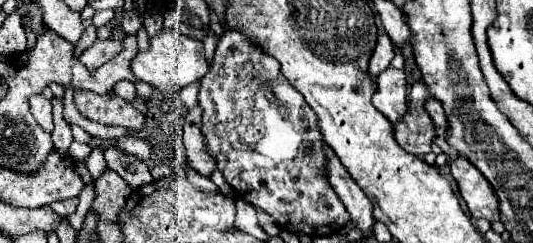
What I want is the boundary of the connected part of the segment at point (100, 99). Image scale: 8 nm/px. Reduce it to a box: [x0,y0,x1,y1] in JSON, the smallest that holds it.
[74,91,146,129]

